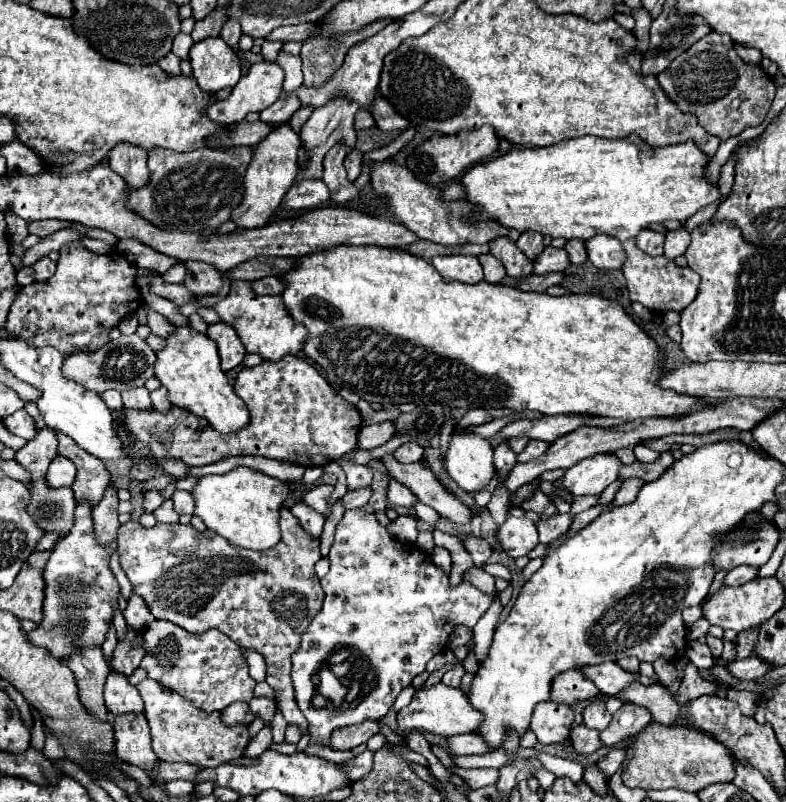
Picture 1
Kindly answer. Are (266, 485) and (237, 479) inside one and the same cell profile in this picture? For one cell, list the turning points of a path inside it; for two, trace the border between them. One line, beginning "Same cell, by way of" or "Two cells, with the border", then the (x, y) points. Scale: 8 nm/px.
Same cell, by way of (266, 481)

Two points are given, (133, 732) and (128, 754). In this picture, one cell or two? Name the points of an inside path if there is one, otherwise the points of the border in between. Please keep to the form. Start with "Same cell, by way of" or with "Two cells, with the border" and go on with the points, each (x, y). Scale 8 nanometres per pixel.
Same cell, by way of (124, 743)

